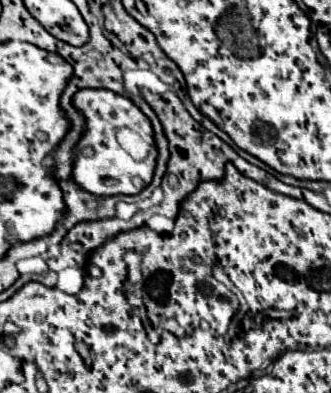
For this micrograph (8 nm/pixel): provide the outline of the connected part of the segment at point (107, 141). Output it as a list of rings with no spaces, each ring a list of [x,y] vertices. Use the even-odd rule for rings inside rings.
[[[80,89],[72,97],[72,105],[86,119],[80,141],[74,147],[74,163],[72,163],[72,181],[92,193],[92,195],[136,195],[140,193],[154,175],[156,167],[156,145],[152,139],[152,125],[144,117],[144,113],[124,95],[116,95],[108,89]],[[120,127],[128,127],[142,135],[142,139],[150,139],[150,153],[144,161],[134,161],[126,149],[120,147],[116,139],[116,131]]]

